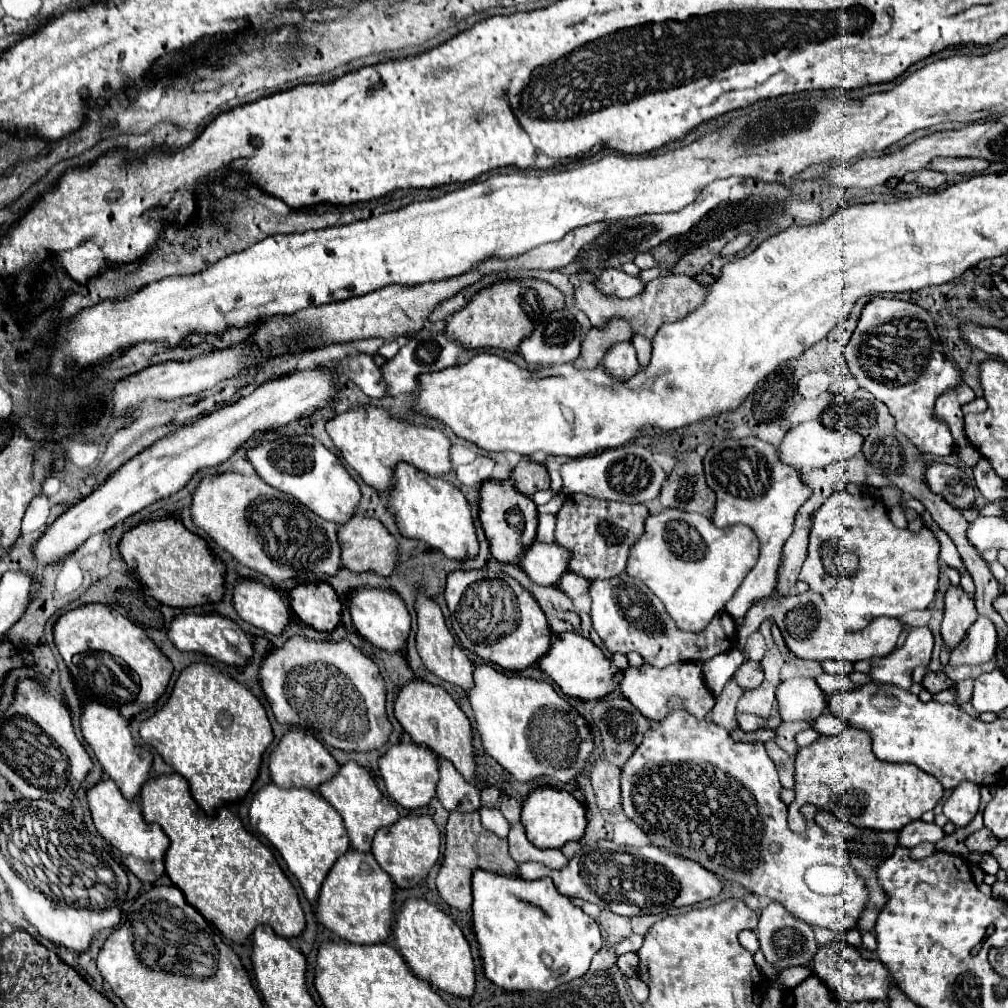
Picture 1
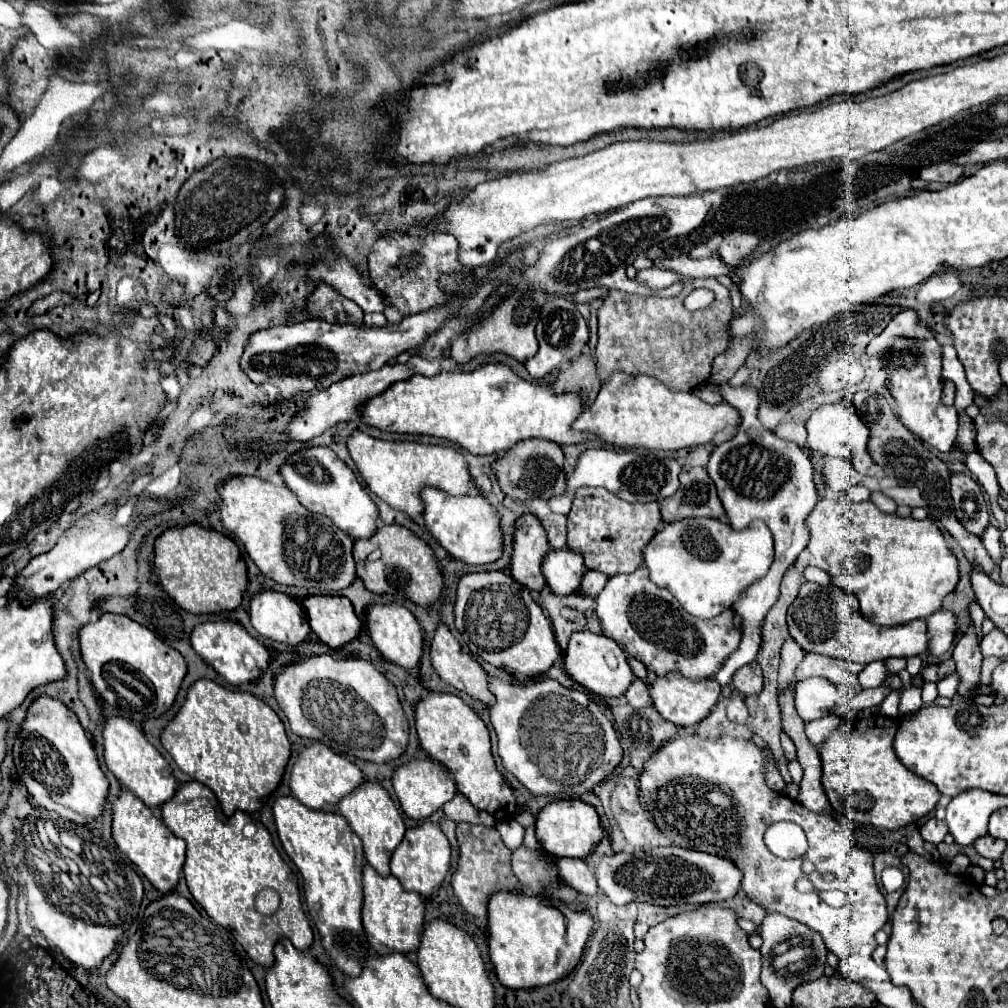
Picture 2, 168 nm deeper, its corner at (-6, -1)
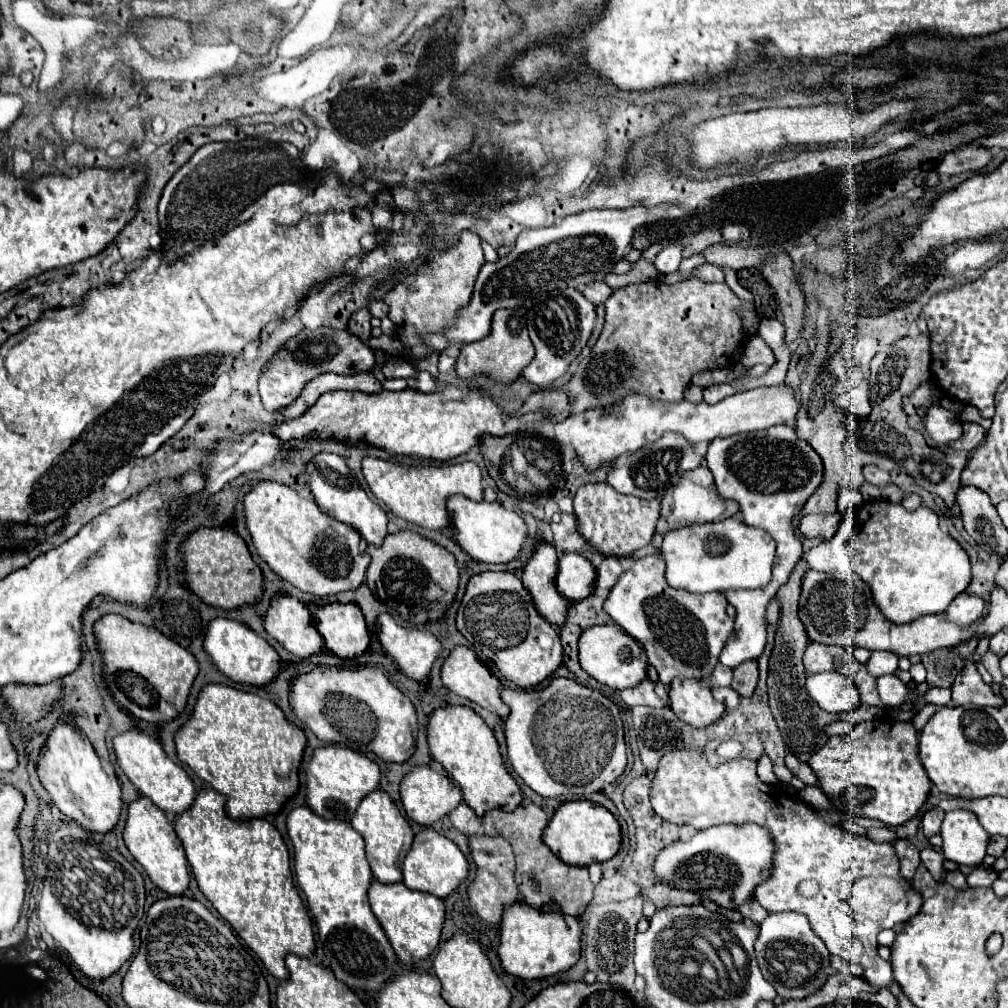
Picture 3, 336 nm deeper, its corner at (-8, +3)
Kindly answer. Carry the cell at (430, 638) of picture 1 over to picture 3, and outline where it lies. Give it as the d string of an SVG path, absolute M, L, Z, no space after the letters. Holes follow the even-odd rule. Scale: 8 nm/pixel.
M454 646L440 674L448 690L476 702L500 718L508 716L508 706L500 700L500 680L490 674L468 646Z

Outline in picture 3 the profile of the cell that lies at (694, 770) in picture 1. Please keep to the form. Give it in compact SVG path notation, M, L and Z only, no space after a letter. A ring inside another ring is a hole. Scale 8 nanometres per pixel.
M676 748L664 754L658 762L656 776L650 788L650 802L654 812L680 826L692 826L694 830L706 830L718 824L758 824L766 828L774 842L774 858L768 880L758 884L754 898L768 912L798 912L808 916L816 936L824 940L826 948L842 960L860 964L864 968L864 980L874 988L888 988L892 982L890 962L878 956L878 932L884 928L898 928L910 920L922 906L922 898L912 890L910 882L898 872L898 858L892 844L876 844L868 836L856 836L846 832L838 824L830 824L822 814L806 806L798 796L792 796L780 786L764 784L756 774L756 760L736 758L720 766L712 766L706 752L700 748Z

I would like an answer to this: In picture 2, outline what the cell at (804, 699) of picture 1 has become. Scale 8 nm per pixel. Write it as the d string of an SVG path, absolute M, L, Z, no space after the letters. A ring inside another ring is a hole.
M824 678L796 682L796 710L804 722L828 716L838 702L838 688Z

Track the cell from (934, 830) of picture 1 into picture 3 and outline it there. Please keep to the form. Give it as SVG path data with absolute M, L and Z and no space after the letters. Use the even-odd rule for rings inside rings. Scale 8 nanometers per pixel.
M932 808L924 814L922 818L922 830L924 830L924 836L926 838L932 838L934 834L940 832L940 826L942 826L942 820L944 820L944 810L940 808Z

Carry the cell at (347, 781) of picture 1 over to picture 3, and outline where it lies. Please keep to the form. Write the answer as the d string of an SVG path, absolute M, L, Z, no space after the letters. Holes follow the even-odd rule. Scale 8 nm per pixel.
M374 790L358 804L358 810L354 812L350 824L354 830L358 830L364 836L366 842L366 856L372 868L372 874L378 882L390 884L402 880L402 860L412 844L414 832L408 824L408 820L402 816L402 812L396 808L394 800L384 790Z

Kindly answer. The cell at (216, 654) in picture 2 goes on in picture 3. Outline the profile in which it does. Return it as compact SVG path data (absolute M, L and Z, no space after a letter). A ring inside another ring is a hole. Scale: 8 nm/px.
M218 618L210 622L210 628L206 630L206 636L204 636L204 650L208 652L216 668L234 682L264 686L270 680L274 680L280 670L280 656L262 636L252 632L248 626L226 618ZM256 662L258 666L254 666Z

